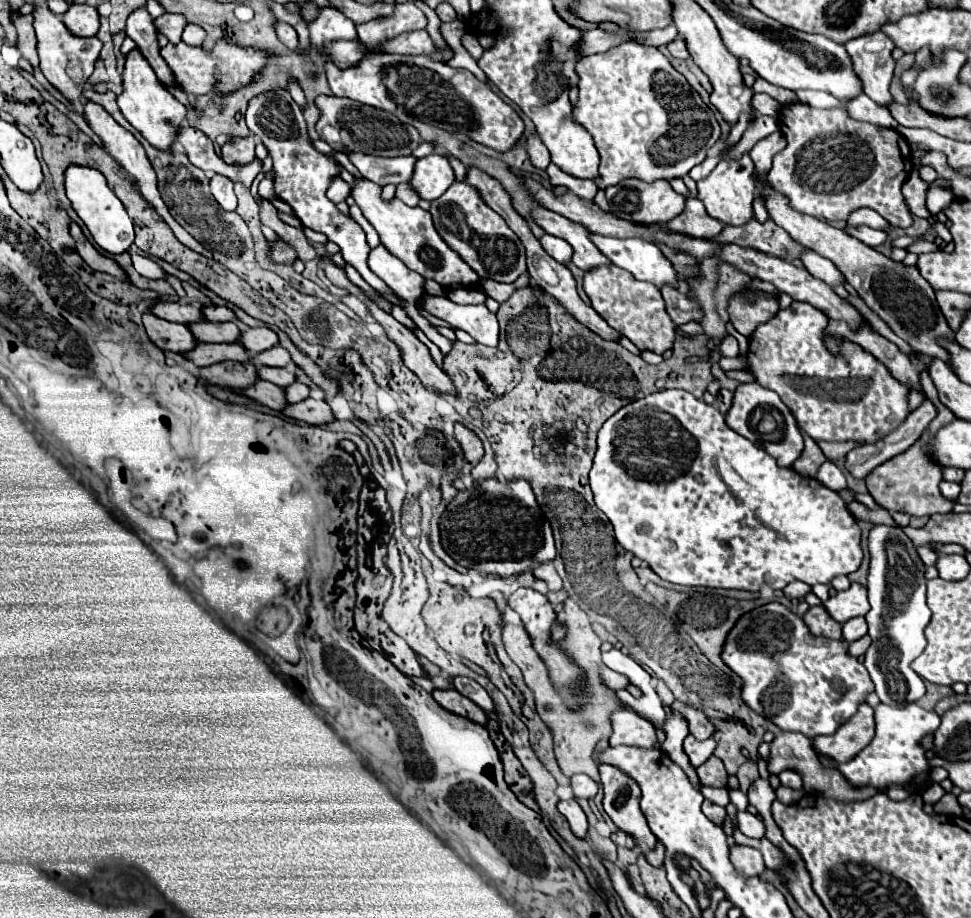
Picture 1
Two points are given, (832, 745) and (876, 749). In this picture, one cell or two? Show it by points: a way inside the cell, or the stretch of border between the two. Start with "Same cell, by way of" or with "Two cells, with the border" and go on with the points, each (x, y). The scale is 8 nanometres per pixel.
Two cells, with the border (835, 764), (845, 763), (849, 760), (852, 760), (875, 737), (874, 709)

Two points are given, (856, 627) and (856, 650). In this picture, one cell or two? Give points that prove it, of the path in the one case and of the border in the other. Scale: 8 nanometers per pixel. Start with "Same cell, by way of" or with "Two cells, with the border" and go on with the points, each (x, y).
Two cells, with the border (848, 643), (855, 640), (859, 640), (859, 638), (862, 638), (863, 636), (867, 635)

